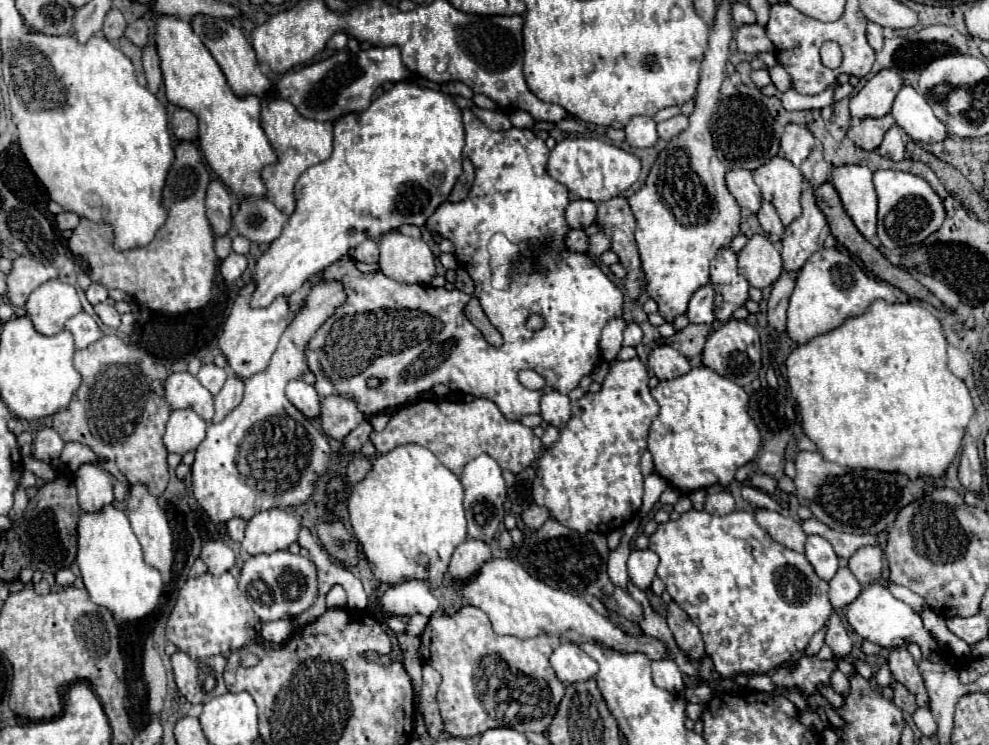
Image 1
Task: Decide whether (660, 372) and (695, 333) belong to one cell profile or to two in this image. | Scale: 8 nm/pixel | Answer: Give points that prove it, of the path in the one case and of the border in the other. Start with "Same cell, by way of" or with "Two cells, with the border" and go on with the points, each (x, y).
Two cells, with the border (666, 343), (673, 346), (673, 348), (679, 350), (679, 352), (683, 354), (683, 356), (689, 358), (690, 361), (693, 361)

